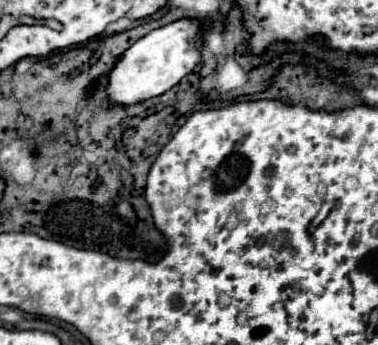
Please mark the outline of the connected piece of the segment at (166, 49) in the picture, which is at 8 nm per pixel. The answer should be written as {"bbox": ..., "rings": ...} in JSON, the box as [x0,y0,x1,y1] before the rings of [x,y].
{"bbox":[106,20,202,108],"rings":[[[178,20],[178,22],[172,22],[172,24],[162,26],[158,30],[152,30],[150,34],[146,34],[144,38],[134,42],[124,54],[120,54],[120,58],[116,60],[112,70],[106,74],[108,102],[110,104],[120,104],[122,108],[136,106],[144,100],[150,100],[154,96],[164,94],[172,86],[176,86],[200,62],[200,24],[202,24],[200,20]]]}

